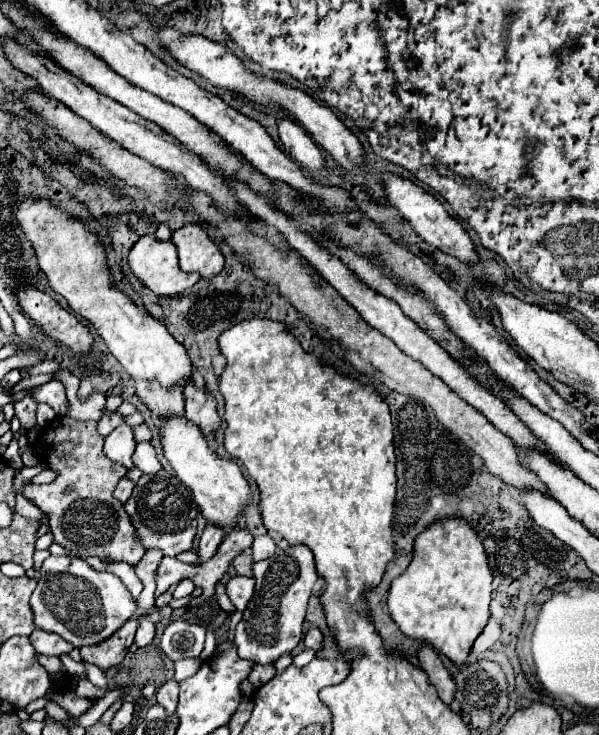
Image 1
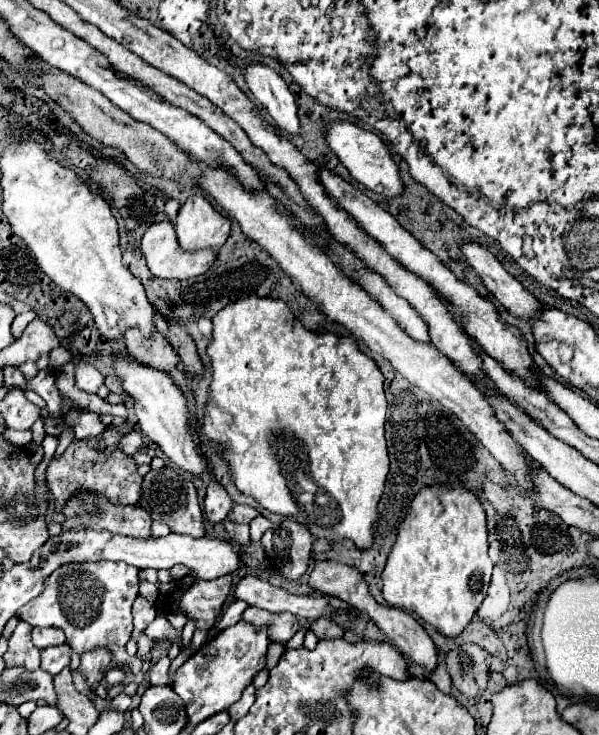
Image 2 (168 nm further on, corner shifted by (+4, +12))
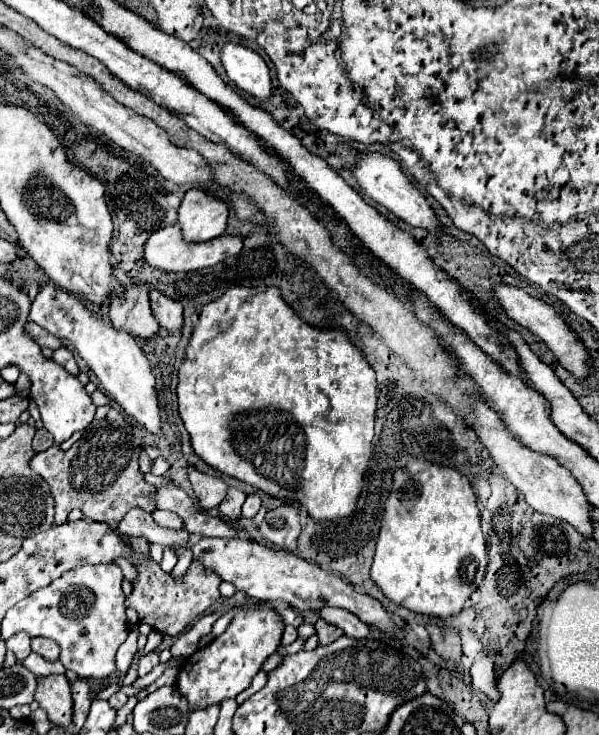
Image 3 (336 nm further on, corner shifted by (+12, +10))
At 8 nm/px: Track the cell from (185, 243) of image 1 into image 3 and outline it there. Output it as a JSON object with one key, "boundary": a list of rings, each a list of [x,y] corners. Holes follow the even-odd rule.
{"boundary":[[[190,188],[178,208],[178,224],[186,242],[208,242],[224,234],[228,206],[200,188]]]}

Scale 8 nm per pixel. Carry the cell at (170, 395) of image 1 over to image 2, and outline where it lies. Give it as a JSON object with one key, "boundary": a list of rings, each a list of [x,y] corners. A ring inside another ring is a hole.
{"boundary":[[[132,328],[124,332],[124,342],[126,342],[128,354],[134,356],[136,360],[146,362],[148,366],[170,372],[178,364],[178,356],[174,348],[158,330],[152,332],[152,336],[148,338],[138,328]]]}

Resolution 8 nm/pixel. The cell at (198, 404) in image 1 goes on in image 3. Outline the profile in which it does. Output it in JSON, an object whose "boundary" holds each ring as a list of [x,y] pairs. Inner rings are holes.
{"boundary":[[[150,290],[150,306],[152,306],[152,314],[158,320],[158,324],[168,330],[168,332],[176,332],[182,328],[182,306],[180,302],[172,302],[168,298],[164,298],[164,294],[160,294],[158,290]]]}

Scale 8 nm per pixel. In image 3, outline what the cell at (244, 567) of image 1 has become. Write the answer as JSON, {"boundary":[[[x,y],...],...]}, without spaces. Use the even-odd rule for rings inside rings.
{"boundary":[[[228,488],[228,494],[224,498],[224,502],[220,504],[218,512],[220,512],[220,518],[224,518],[226,522],[230,524],[236,524],[240,520],[240,508],[246,500],[246,494],[242,490],[236,490],[236,488]]]}

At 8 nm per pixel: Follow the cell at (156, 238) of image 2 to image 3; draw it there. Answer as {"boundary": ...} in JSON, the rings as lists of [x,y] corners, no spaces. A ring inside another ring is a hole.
{"boundary":[[[172,224],[166,226],[162,230],[156,230],[144,244],[144,260],[146,264],[150,264],[152,268],[160,268],[164,272],[194,272],[194,270],[202,270],[208,266],[214,266],[218,262],[222,262],[228,256],[238,254],[242,248],[242,240],[238,236],[226,236],[222,234],[220,238],[208,240],[208,242],[184,242],[182,234],[180,234],[180,226]]]}

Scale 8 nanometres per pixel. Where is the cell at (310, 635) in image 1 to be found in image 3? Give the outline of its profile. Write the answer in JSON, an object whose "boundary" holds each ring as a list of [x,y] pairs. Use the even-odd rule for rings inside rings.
{"boundary":[[[318,620],[318,622],[314,624],[314,628],[316,628],[316,636],[318,636],[318,640],[320,640],[322,646],[334,642],[336,638],[340,638],[340,636],[344,634],[338,626],[332,626],[332,624],[324,622],[324,620]]]}

